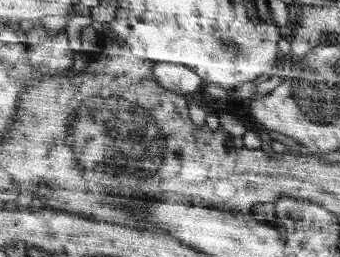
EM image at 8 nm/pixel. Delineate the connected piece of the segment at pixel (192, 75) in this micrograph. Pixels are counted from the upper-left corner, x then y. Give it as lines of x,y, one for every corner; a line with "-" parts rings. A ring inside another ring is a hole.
159,62
155,67
155,74
161,85
182,94
197,93
207,84
197,70
180,64

